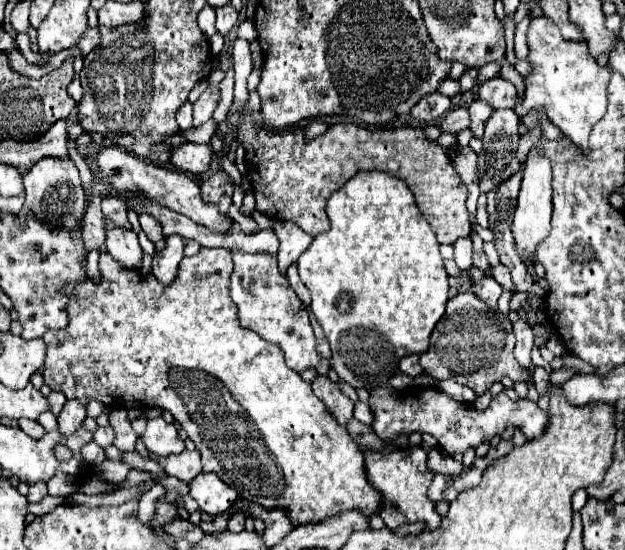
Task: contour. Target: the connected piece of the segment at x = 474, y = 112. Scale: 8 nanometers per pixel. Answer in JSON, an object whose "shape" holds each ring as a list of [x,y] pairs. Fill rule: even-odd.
{"shape":[[[474,99],[472,105],[468,107],[468,111],[470,111],[470,119],[472,119],[470,129],[472,129],[474,137],[482,137],[482,133],[484,133],[484,125],[486,125],[488,117],[490,117],[492,111],[494,111],[492,105],[486,103],[486,101],[482,101],[482,99]]]}

